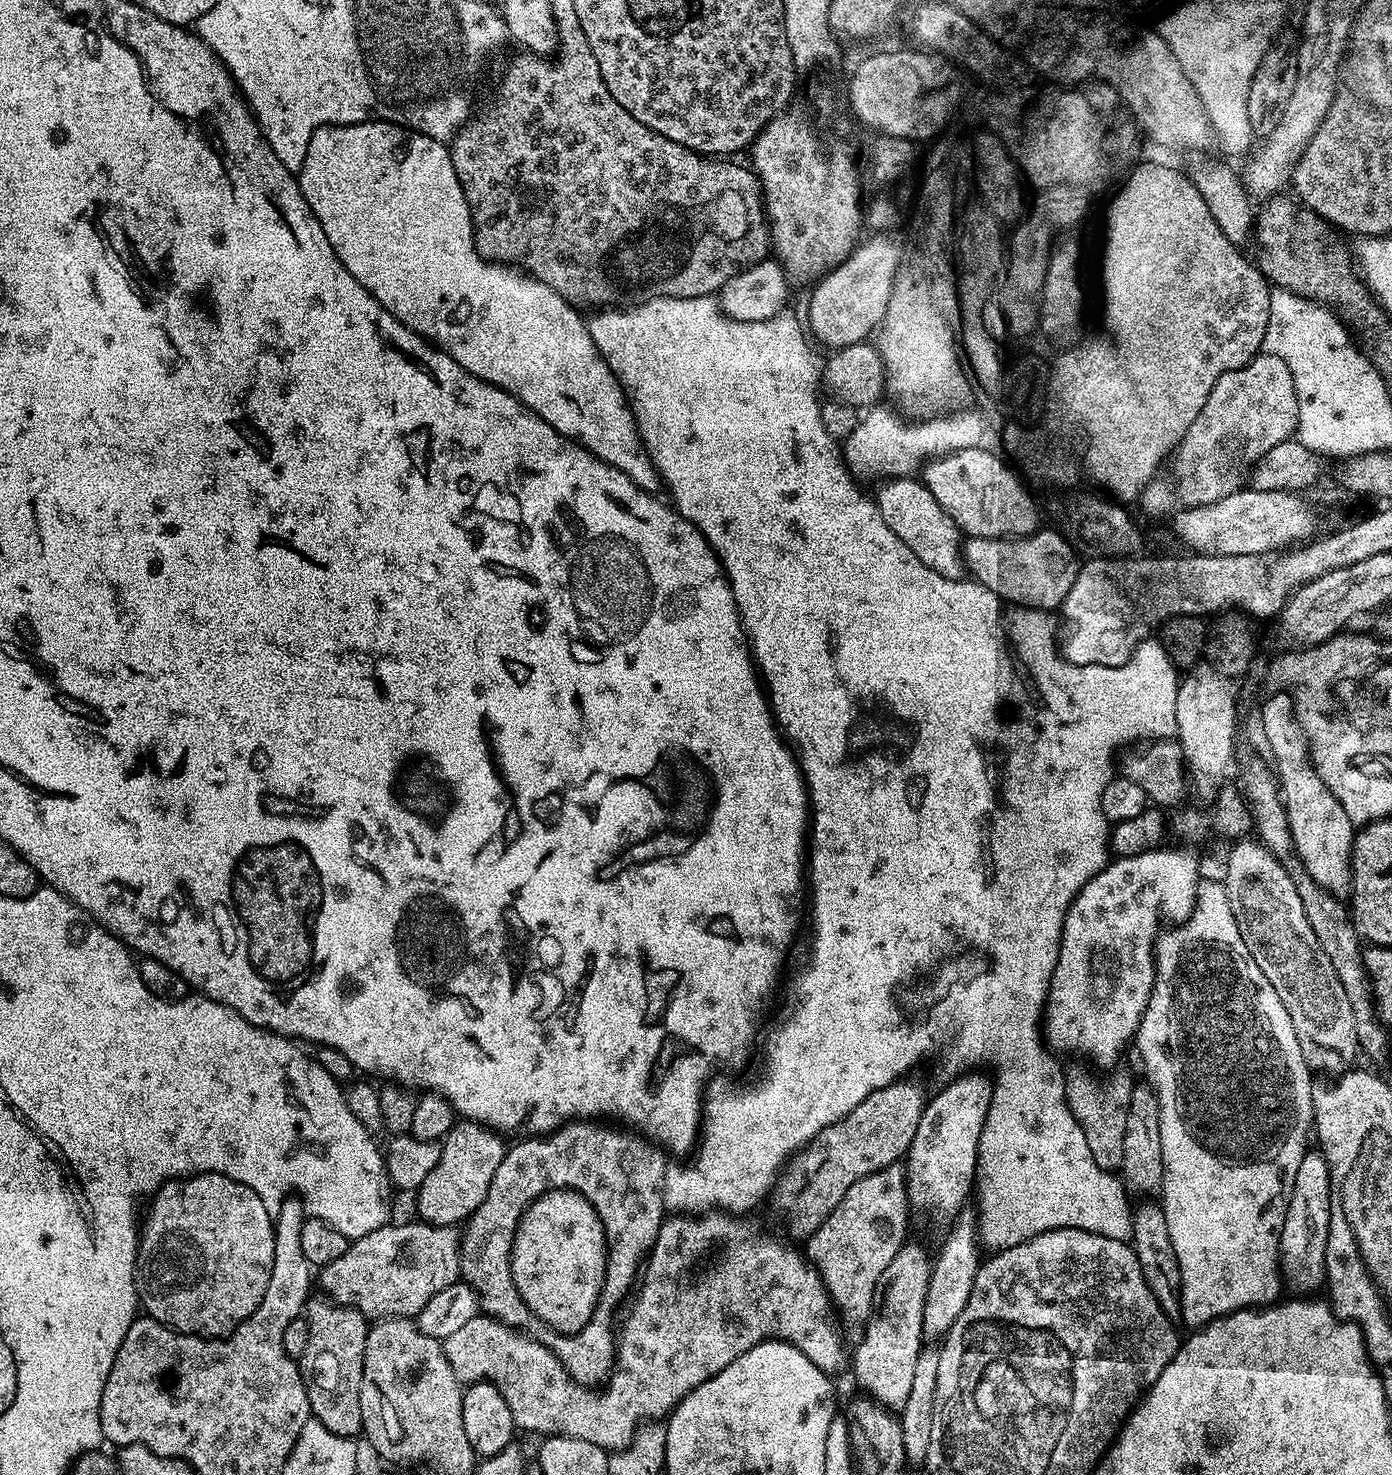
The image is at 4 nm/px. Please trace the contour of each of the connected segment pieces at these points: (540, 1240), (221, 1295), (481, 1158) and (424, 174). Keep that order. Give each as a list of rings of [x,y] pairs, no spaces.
[[[554,1188],[537,1197],[525,1209],[512,1242],[512,1277],[517,1294],[528,1309],[543,1324],[549,1324],[561,1334],[579,1334],[593,1323],[600,1291],[606,1288],[609,1263],[609,1242],[601,1216],[580,1192],[567,1188]]]
[[[205,1176],[205,1180],[196,1180],[192,1184],[169,1184],[165,1181],[153,1195],[152,1221],[148,1224],[148,1246],[140,1241],[137,1243],[137,1251],[142,1253],[148,1248],[148,1306],[145,1312],[151,1319],[160,1323],[167,1323],[176,1328],[181,1328],[190,1334],[215,1335],[229,1329],[231,1324],[244,1320],[257,1308],[266,1292],[268,1280],[270,1280],[271,1268],[274,1256],[274,1222],[270,1217],[270,1210],[265,1207],[261,1198],[255,1191],[244,1192],[244,1188],[236,1188],[235,1183],[228,1184],[227,1177],[220,1180],[220,1177]]]
[[[483,1126],[464,1127],[468,1128],[457,1127],[447,1134],[446,1143],[452,1148],[439,1149],[436,1165],[415,1193],[417,1217],[425,1224],[446,1227],[467,1221],[486,1198],[492,1175],[504,1158],[506,1144],[495,1131]]]
[[[363,120],[361,124],[325,124],[323,128],[318,128],[312,133],[312,137],[303,149],[302,159],[298,164],[299,172],[298,191],[304,203],[307,204],[309,212],[312,213],[312,218],[320,228],[320,232],[331,246],[336,259],[399,324],[406,325],[411,332],[431,342],[451,360],[458,362],[458,366],[466,369],[471,376],[477,376],[478,379],[492,384],[493,387],[508,392],[528,411],[545,420],[559,436],[587,449],[596,459],[611,464],[613,468],[624,473],[637,488],[652,494],[657,491],[656,487],[661,487],[661,477],[652,459],[642,447],[624,390],[596,351],[585,321],[576,320],[572,314],[564,316],[565,300],[541,280],[533,280],[531,276],[515,267],[489,262],[476,251],[476,242],[472,239],[472,210],[466,202],[464,191],[458,182],[458,174],[452,165],[452,153],[441,141],[434,140],[421,132],[411,132],[409,128],[404,128],[401,124],[387,124],[384,120]]]

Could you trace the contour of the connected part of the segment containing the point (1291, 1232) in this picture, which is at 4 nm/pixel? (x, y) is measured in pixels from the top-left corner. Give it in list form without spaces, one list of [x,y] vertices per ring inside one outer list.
[[[1297,1182],[1292,1191],[1286,1222],[1280,1235],[1280,1275],[1285,1289],[1297,1292],[1300,1298],[1308,1298],[1324,1284],[1328,1272],[1326,1242],[1330,1222],[1330,1202],[1333,1193],[1328,1193],[1324,1184],[1304,1184]]]

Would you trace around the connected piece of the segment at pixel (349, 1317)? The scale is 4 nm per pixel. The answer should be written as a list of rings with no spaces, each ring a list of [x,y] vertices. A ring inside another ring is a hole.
[[[328,1298],[309,1299],[308,1341],[304,1344],[302,1382],[314,1382],[308,1392],[360,1392],[365,1372],[364,1351],[370,1327],[369,1321],[356,1308],[346,1308]]]

